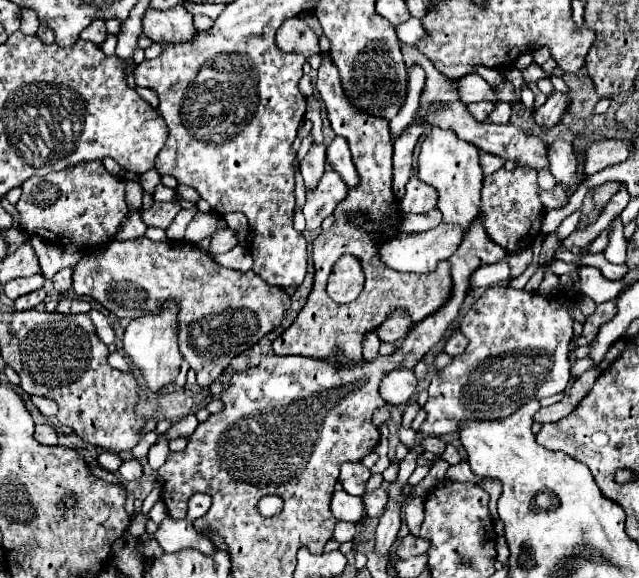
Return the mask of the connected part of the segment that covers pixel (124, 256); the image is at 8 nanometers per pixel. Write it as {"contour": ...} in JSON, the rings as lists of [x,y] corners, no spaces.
{"contour":[[[145,236],[127,242],[113,240],[101,248],[93,248],[87,254],[83,254],[83,258],[77,262],[73,270],[73,290],[79,296],[89,296],[97,300],[117,318],[135,320],[137,316],[157,314],[167,300],[177,302],[179,352],[183,360],[187,360],[189,366],[197,372],[197,384],[203,388],[209,388],[225,372],[233,358],[237,358],[241,352],[255,346],[265,334],[275,330],[291,306],[291,298],[283,288],[267,284],[265,280],[261,280],[261,276],[253,274],[251,270],[239,272],[225,268],[219,262],[215,262],[213,256],[209,256],[209,252],[193,246],[191,242],[153,242]]]}

